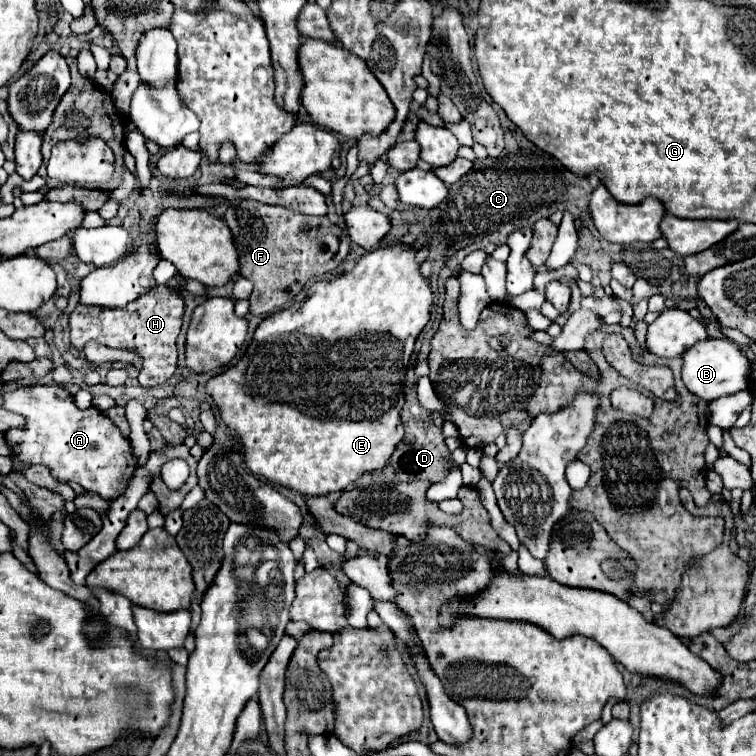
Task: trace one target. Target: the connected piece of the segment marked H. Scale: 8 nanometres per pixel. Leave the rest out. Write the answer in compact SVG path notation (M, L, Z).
M158 285L146 295L140 295L138 301L118 309L76 305L76 309L70 313L70 343L74 349L82 351L88 341L100 341L112 349L130 349L130 341L138 341L138 349L144 359L144 369L138 375L139 384L154 387L168 381L176 371L176 347L172 341L176 341L180 333L182 313L184 303L178 291L166 285Z

